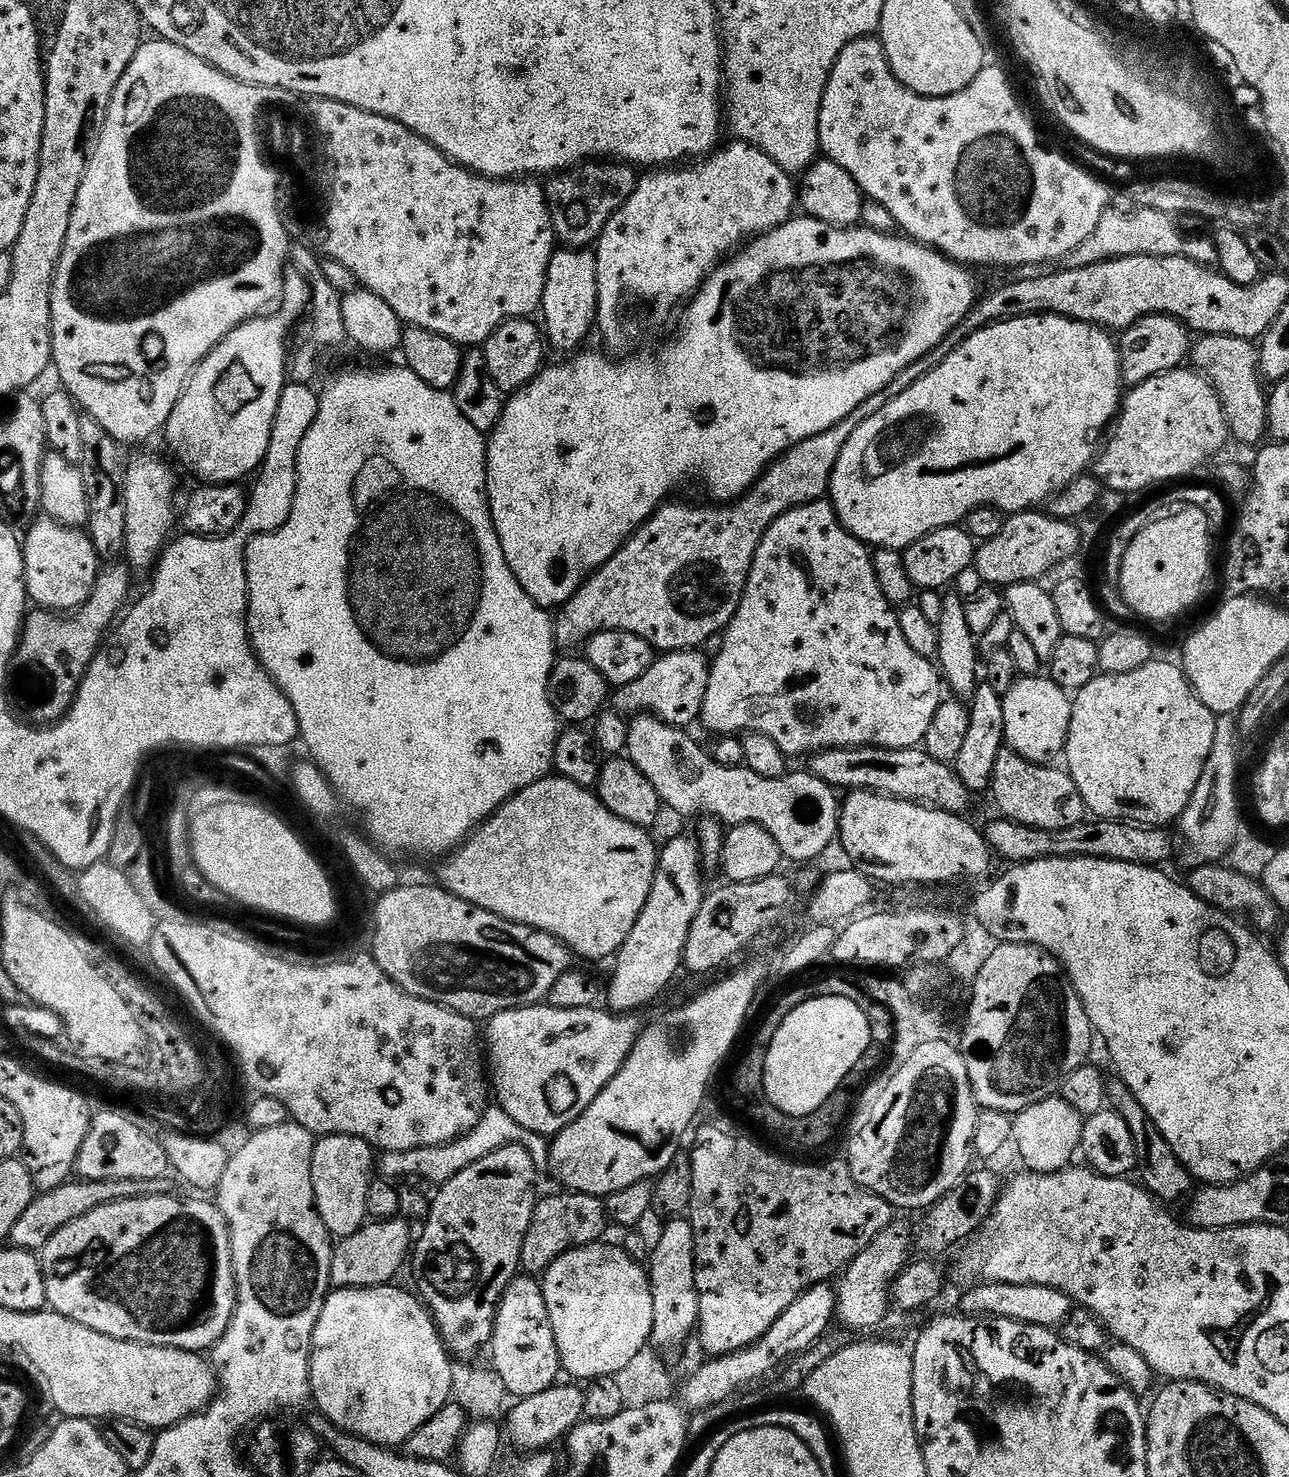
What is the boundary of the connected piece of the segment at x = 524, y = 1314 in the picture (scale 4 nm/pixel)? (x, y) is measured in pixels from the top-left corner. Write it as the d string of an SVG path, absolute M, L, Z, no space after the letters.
M532 1274L513 1277L498 1307L490 1343L491 1365L510 1384L511 1395L514 1396L550 1387L559 1379L558 1372L562 1369L544 1287L537 1280Z

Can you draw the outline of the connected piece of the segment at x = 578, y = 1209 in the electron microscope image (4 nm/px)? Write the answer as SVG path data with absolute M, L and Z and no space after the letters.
M580 1194L577 1200L571 1202L566 1196L552 1196L549 1200L541 1199L536 1205L536 1215L533 1218L532 1228L525 1240L523 1267L529 1273L540 1274L555 1260L561 1259L573 1250L583 1249L597 1243L596 1239L604 1232L606 1224L606 1204L599 1196Z

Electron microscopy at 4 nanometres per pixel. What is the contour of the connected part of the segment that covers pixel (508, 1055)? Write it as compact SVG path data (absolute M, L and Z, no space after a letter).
M521 1006L497 1012L487 1021L486 1060L503 1113L537 1137L555 1137L591 1106L627 1062L642 1031L636 1018L603 1007Z

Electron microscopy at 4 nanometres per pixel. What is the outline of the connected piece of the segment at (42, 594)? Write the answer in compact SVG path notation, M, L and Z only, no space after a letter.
M48 526L45 532L40 532L32 541L27 541L24 548L24 589L29 609L64 616L78 610L90 598L91 588L94 586L98 571L98 563L96 564L95 558L92 557L93 549L91 547L83 548L72 536L75 535L69 534L59 527Z

